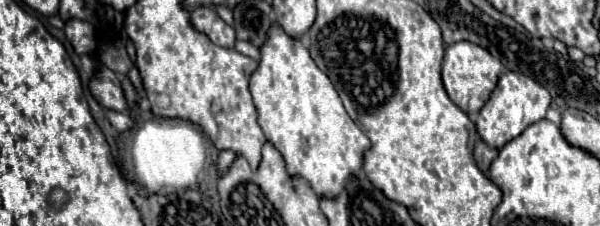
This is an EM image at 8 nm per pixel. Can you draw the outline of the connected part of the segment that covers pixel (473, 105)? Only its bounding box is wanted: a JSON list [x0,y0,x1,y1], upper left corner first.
[443,41,503,115]

